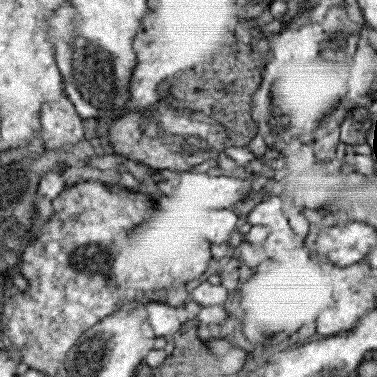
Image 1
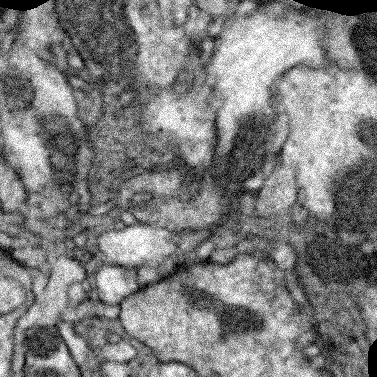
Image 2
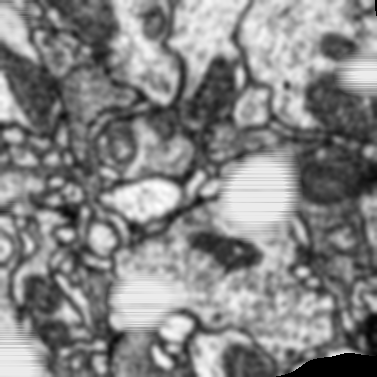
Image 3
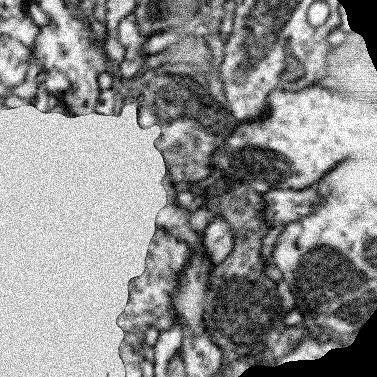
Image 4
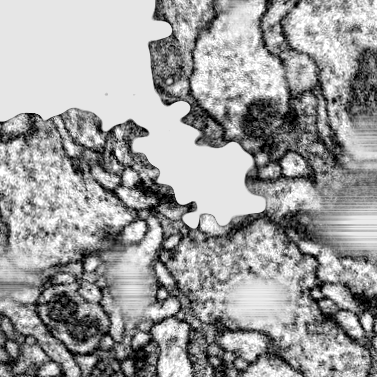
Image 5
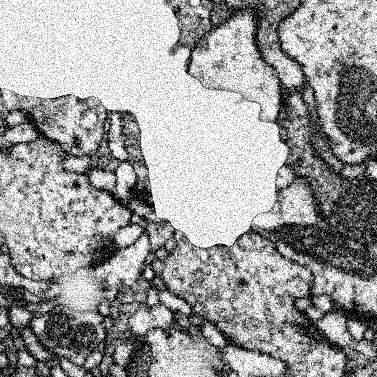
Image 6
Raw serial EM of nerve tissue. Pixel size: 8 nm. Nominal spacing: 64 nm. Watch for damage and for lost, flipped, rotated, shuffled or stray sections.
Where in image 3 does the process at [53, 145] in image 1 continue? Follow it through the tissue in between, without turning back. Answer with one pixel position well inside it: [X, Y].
[252, 112]

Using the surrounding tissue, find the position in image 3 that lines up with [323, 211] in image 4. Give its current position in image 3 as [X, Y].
[272, 66]

